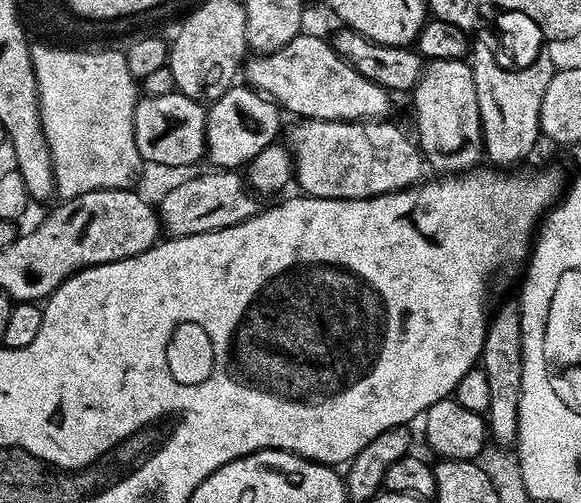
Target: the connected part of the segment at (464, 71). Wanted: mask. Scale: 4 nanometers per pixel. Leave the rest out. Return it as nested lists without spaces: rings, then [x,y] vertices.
[[[459,59],[428,60],[421,72],[421,79],[411,93],[415,109],[415,125],[417,133],[415,139],[426,164],[429,164],[441,175],[454,175],[470,170],[478,164],[478,157],[482,156],[482,132],[477,103],[475,79],[470,64]]]

